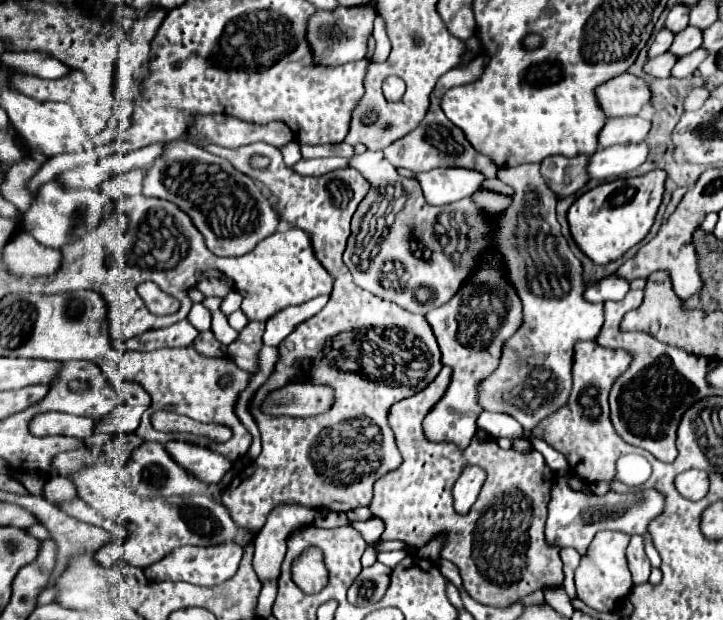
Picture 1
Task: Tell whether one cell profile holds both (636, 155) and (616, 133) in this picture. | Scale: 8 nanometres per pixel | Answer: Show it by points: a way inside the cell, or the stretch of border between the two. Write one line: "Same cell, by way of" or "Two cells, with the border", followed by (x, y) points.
Two cells, with the border (599, 148), (605, 149), (614, 145), (638, 144), (645, 142)

